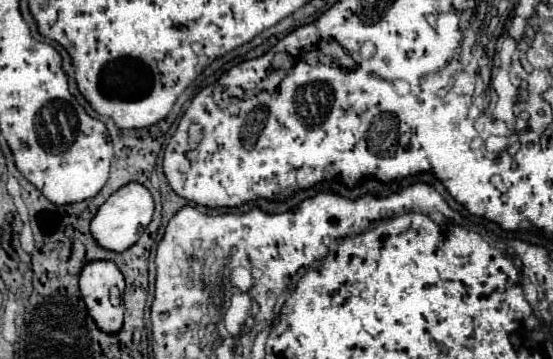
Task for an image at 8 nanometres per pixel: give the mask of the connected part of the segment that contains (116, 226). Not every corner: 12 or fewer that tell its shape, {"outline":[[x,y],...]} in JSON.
{"outline":[[118,188],[90,224],[94,240],[122,252],[148,228],[150,190]]}

